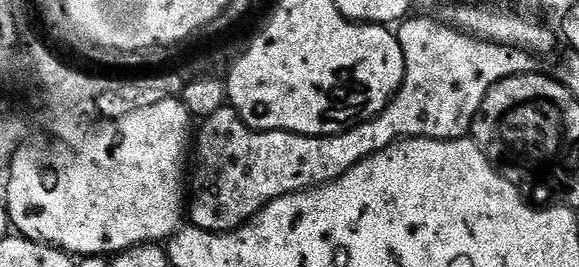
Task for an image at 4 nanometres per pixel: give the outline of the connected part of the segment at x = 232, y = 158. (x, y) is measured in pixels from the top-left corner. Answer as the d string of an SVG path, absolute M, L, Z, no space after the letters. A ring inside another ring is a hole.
M416 16L396 25L395 35L405 55L405 81L391 103L374 120L354 124L338 136L304 136L294 132L256 132L237 117L232 106L220 108L215 110L215 114L204 117L200 121L201 129L195 132L197 165L191 168L191 191L187 196L188 223L208 232L234 232L275 198L304 192L307 188L316 188L318 184L330 184L347 174L351 166L398 140L459 140L468 137L479 106L483 98L487 98L491 86L500 80L534 71L535 56L532 51L508 48L490 40L476 40L474 36L452 28L440 19L428 20L425 16Z

